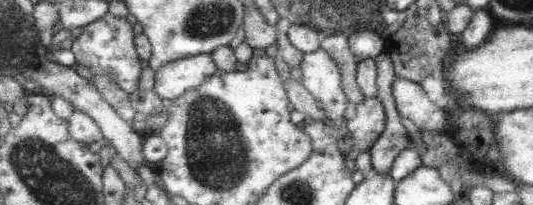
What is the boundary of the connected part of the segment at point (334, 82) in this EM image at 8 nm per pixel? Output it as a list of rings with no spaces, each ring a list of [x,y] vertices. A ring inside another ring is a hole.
[[[324,48],[306,53],[301,71],[303,82],[324,105],[324,113],[329,121],[344,115],[348,102],[346,91],[342,89],[343,71]]]

